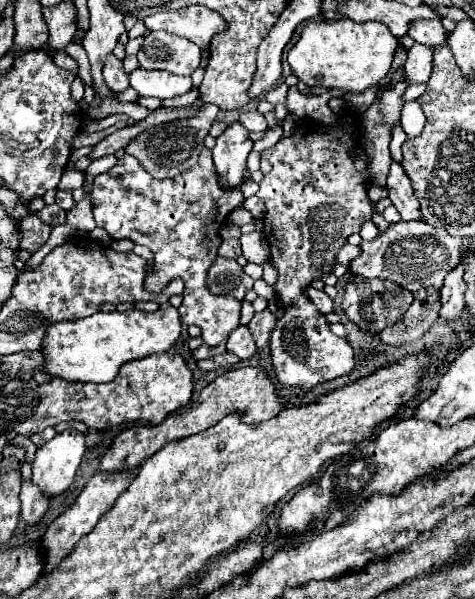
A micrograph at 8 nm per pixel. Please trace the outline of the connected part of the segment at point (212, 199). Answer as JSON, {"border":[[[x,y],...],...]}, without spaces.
{"border":[[[209,149],[201,151],[199,163],[193,169],[173,179],[155,179],[139,161],[135,161],[135,157],[123,155],[113,169],[93,179],[91,199],[97,227],[103,227],[111,239],[129,237],[155,253],[153,273],[147,275],[143,283],[147,291],[160,292],[175,277],[185,281],[179,315],[185,325],[201,327],[203,343],[217,347],[235,331],[235,327],[239,327],[241,301],[217,297],[205,287],[205,273],[221,245],[219,221],[225,221],[227,215],[243,203],[239,189],[223,191],[219,187]]]}

